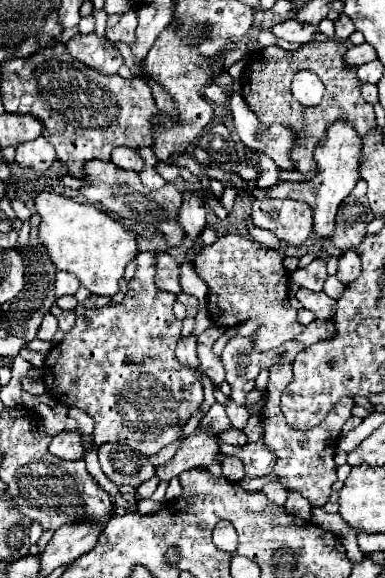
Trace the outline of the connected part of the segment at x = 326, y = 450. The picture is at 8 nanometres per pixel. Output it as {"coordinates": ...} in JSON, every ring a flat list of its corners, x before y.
{"coordinates":[[291,363,273,365,269,371,271,371,271,375,269,375,269,383,267,383,267,403,263,407,263,421,265,421,265,445,277,455,275,473,279,473,279,481,289,491,299,491,311,505,323,507,329,501,333,483,337,481,337,467,333,463,335,443,341,435,343,423,351,417,351,409,355,403,353,403,353,399,341,399,327,413,325,421,321,421,315,429,309,429,309,431,293,429,287,425,287,421,281,413,281,405,279,405,279,395,293,377]]}

